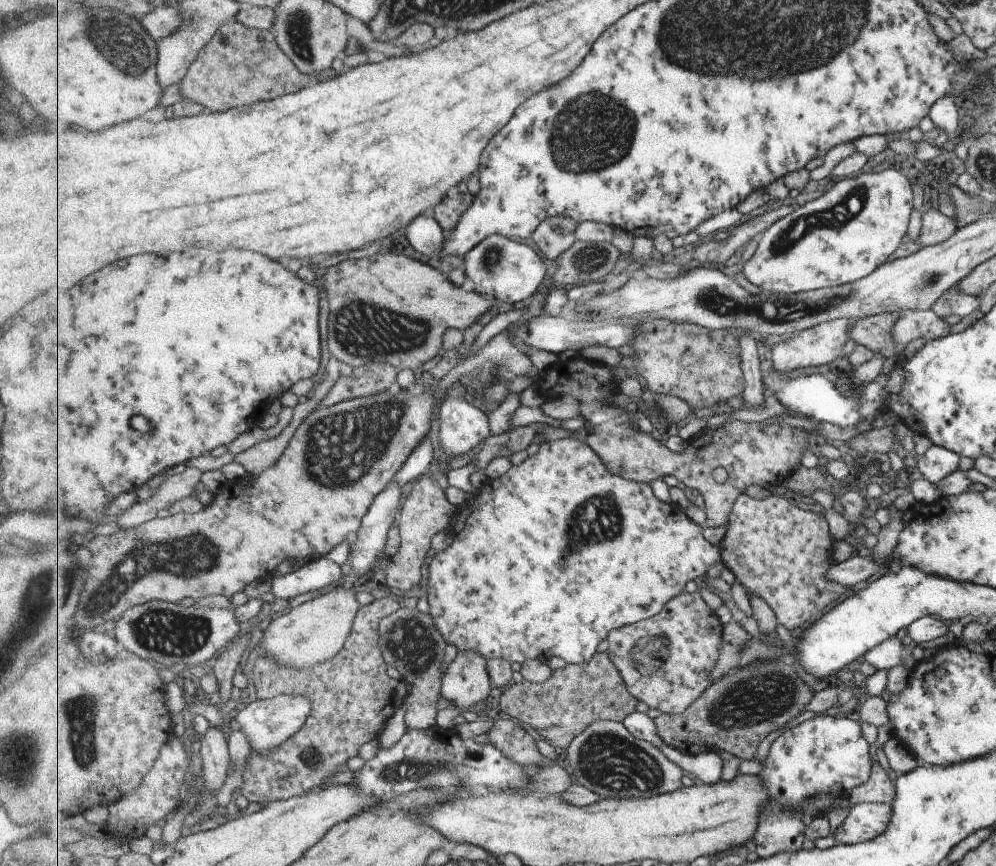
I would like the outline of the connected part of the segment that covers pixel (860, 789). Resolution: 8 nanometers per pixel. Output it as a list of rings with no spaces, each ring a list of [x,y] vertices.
[[[871,758],[871,778],[865,783],[855,786],[850,790],[848,803],[856,805],[859,803],[891,803],[895,796],[895,784],[879,762]]]

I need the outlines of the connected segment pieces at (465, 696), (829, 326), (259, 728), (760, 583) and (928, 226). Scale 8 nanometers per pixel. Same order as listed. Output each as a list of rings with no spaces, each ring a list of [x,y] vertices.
[[[458,651],[453,662],[448,666],[443,676],[443,688],[441,698],[457,708],[460,714],[467,711],[477,702],[483,702],[489,694],[493,685],[487,662],[477,652]]]
[[[834,319],[831,321],[815,324],[812,328],[794,332],[785,341],[779,340],[768,350],[770,359],[773,360],[778,368],[798,370],[802,368],[823,368],[837,357],[842,356],[842,346],[849,339],[849,328],[851,319]]]
[[[277,695],[271,699],[248,702],[240,712],[234,713],[234,723],[247,735],[251,748],[260,751],[255,754],[270,754],[265,751],[277,748],[299,732],[312,713],[313,704],[309,698],[297,695]]]
[[[741,494],[730,515],[729,528],[719,543],[722,563],[734,574],[746,593],[759,596],[775,613],[778,622],[788,630],[802,630],[813,624],[827,604],[836,604],[851,590],[825,580],[825,570],[831,562],[832,537],[827,522],[818,510],[801,510],[790,495],[771,495],[763,500]]]
[[[932,205],[925,213],[921,214],[921,231],[919,232],[918,244],[925,247],[945,242],[957,228],[958,226],[951,218],[943,216],[935,205]]]

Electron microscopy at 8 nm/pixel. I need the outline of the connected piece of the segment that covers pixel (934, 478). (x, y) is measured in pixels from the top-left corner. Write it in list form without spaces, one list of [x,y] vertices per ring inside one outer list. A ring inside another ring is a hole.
[[[931,444],[921,456],[917,456],[917,470],[924,480],[937,484],[947,474],[958,470],[959,458],[953,452]]]

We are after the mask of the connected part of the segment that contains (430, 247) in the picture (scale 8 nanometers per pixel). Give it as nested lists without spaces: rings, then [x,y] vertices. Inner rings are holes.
[[[419,214],[411,224],[404,226],[405,236],[415,251],[429,257],[441,257],[445,234],[436,218]]]

